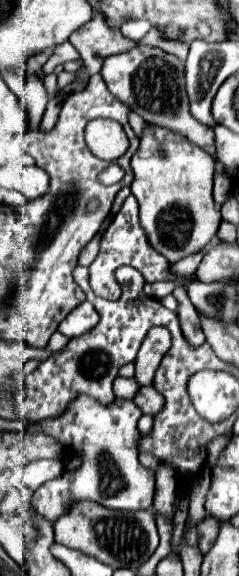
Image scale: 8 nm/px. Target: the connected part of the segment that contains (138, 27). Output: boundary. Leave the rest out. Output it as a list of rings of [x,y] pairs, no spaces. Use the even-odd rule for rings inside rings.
[[[126,19],[126,21],[120,25],[120,31],[124,33],[124,37],[128,37],[128,39],[132,39],[132,41],[140,41],[140,39],[148,33],[150,27],[152,27],[152,25],[150,25],[148,21],[142,21],[142,19]]]

